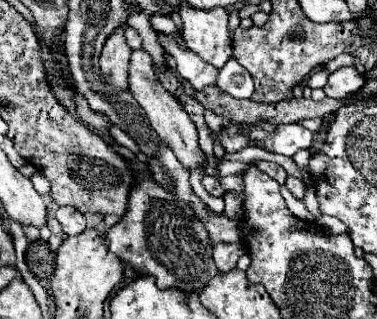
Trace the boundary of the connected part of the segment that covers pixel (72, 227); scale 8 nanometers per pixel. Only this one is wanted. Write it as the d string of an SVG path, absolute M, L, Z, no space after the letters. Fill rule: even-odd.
M58 207L56 219L66 235L80 235L86 229L86 217L76 207Z

